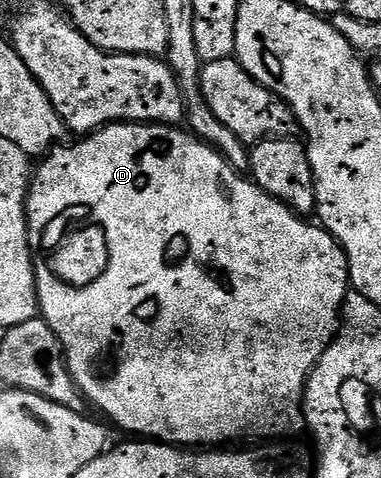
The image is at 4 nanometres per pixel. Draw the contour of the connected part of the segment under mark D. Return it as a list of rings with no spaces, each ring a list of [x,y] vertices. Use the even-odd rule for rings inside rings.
[[[108,123],[81,136],[79,143],[71,147],[58,147],[42,164],[35,166],[32,171],[30,190],[26,192],[26,225],[30,229],[30,253],[34,256],[34,280],[38,290],[38,310],[41,318],[56,335],[62,346],[62,356],[66,359],[66,368],[72,377],[72,381],[82,392],[83,399],[91,408],[103,411],[115,428],[127,431],[127,436],[141,437],[146,441],[169,443],[187,449],[202,449],[207,445],[226,445],[229,439],[266,439],[269,435],[282,435],[286,430],[294,431],[301,428],[304,423],[302,414],[302,396],[306,390],[306,381],[310,378],[310,372],[318,364],[318,359],[330,347],[336,338],[336,330],[340,321],[340,310],[343,300],[346,299],[350,286],[350,272],[346,251],[341,243],[326,230],[325,227],[314,221],[307,221],[303,216],[297,215],[292,209],[288,209],[280,201],[273,199],[264,189],[255,185],[253,179],[247,177],[229,164],[229,161],[209,144],[203,143],[190,131],[178,125],[165,123]]]

